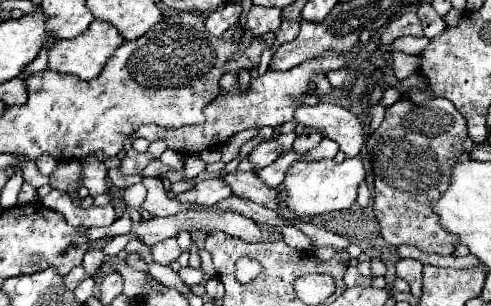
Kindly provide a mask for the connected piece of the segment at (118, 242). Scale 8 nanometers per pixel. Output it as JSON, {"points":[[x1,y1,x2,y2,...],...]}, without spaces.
{"points":[[132,233,120,237,116,236,103,248,103,252,108,256,116,256,133,238]]}

